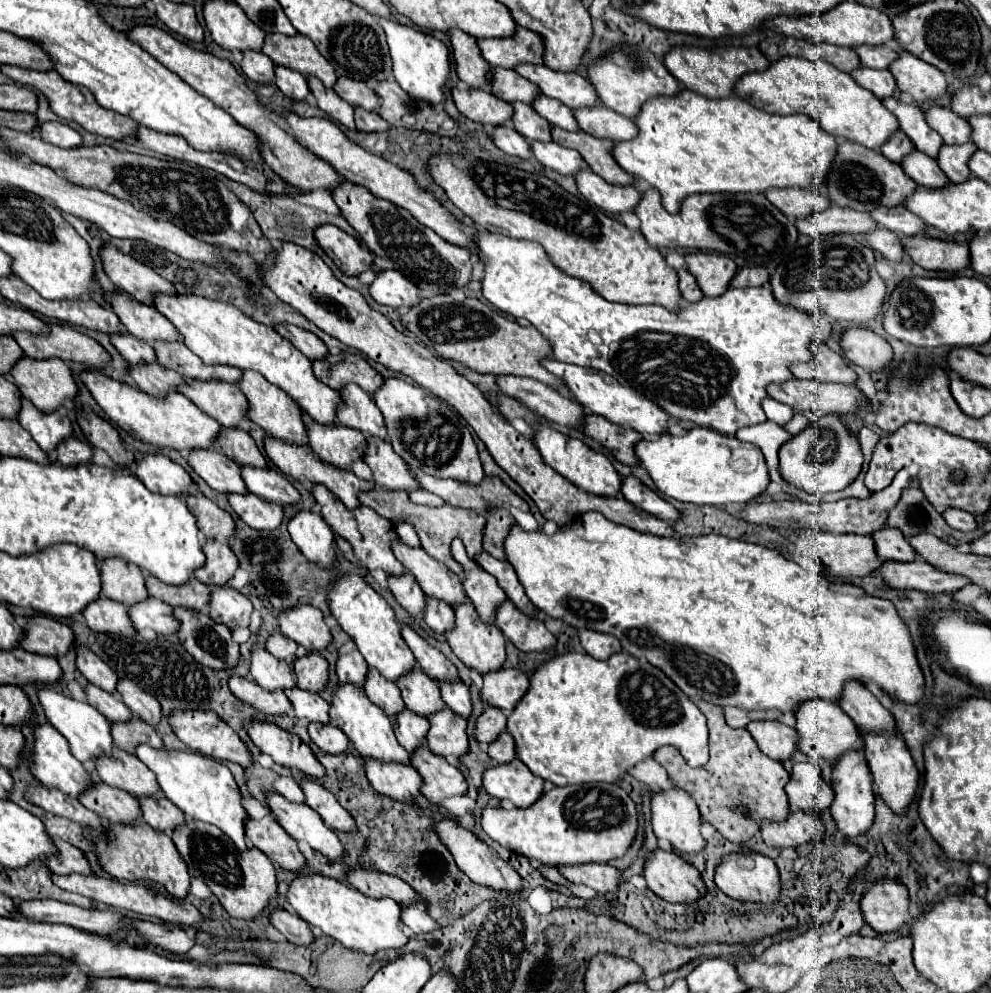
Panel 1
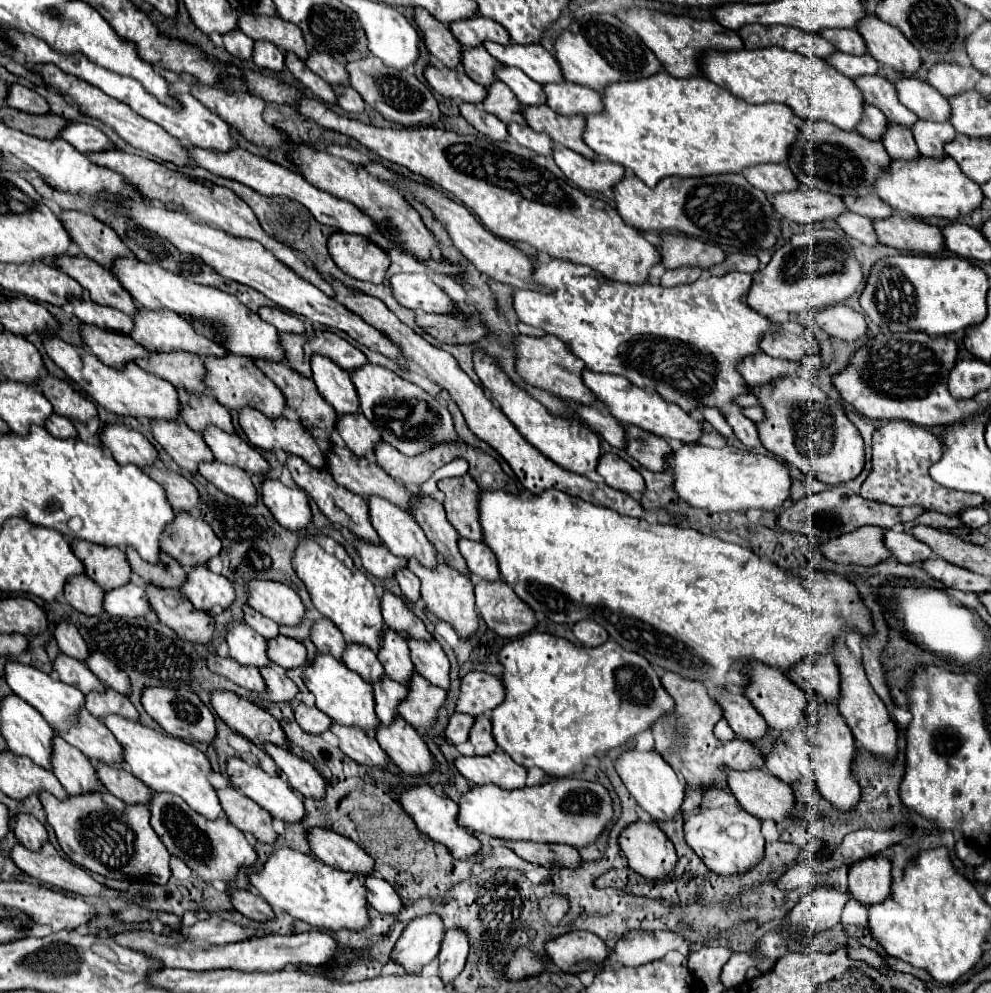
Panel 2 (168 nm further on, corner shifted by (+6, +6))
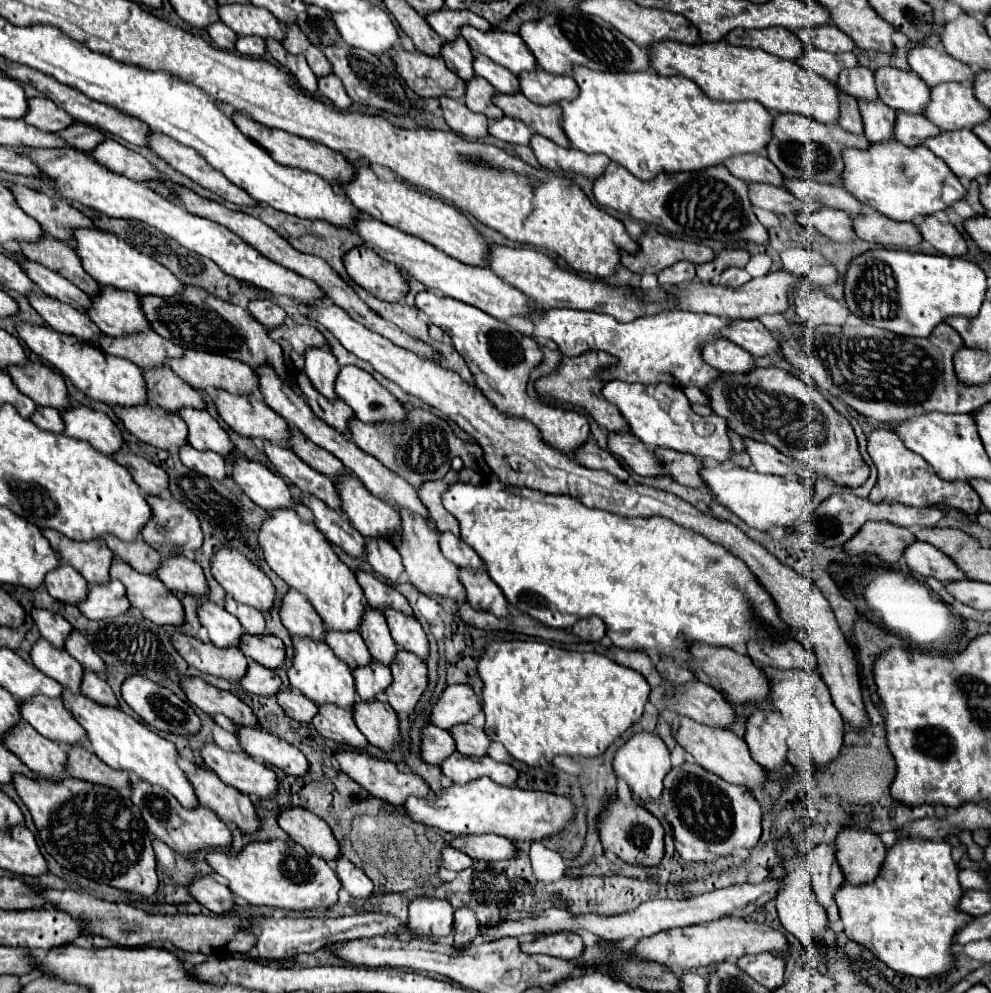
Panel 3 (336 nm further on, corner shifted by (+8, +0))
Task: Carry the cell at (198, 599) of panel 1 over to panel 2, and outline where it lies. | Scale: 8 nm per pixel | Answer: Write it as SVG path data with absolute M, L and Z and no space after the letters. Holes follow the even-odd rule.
M133 547L125 549L125 555L129 559L129 565L133 569L133 573L137 573L145 583L153 583L157 587L165 587L165 589L179 589L179 585L183 585L187 571L173 561L173 557L169 557L167 553L159 555L159 563L147 563L143 561Z

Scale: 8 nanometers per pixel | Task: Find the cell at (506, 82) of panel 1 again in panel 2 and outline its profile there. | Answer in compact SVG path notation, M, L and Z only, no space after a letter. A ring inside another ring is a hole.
M483 45L473 47L473 49L463 47L461 65L463 65L463 71L475 83L481 83L481 85L491 85L495 81L493 71L499 67L499 63L487 53L487 49Z

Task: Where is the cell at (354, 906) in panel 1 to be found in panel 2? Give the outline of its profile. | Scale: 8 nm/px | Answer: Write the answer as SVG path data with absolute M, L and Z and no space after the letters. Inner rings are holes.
M291 847L275 849L263 863L263 869L249 875L249 883L273 909L285 911L291 917L297 917L319 929L361 929L361 925L367 921L367 889L357 875L333 869L323 861Z

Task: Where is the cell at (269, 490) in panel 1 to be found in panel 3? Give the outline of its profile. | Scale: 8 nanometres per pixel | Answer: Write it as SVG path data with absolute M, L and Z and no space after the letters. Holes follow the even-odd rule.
M183 409L179 413L189 427L189 443L199 451L215 451L225 459L235 455L235 445L229 439L227 431L207 413L199 409Z

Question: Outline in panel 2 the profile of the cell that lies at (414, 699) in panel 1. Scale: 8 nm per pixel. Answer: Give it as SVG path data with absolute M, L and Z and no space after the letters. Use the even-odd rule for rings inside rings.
M385 627L381 633L381 649L377 651L377 657L389 677L399 681L401 685L409 687L409 673L413 671L413 661L409 661L409 647L405 645L405 639Z

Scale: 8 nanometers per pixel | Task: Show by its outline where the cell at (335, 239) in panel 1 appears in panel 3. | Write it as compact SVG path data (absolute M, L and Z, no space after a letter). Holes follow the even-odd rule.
M365 245L347 251L343 265L357 285L381 301L397 301L409 291L399 269Z

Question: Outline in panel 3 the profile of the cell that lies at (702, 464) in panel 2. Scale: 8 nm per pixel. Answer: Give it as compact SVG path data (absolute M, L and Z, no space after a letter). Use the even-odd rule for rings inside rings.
M723 465L703 467L699 471L699 477L703 479L711 497L719 505L727 507L741 521L745 521L749 527L759 529L759 531L765 531L771 525L793 527L797 519L803 515L803 507L811 501L809 491L797 479L787 479L779 475L763 475L759 471L745 469L745 467L731 467L731 469L725 469Z

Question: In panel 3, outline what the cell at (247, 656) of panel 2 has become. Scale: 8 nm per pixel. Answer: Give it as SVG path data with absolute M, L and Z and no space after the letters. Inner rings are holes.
M205 601L197 611L203 627L207 627L211 643L215 647L241 647L243 643L243 627L239 627L239 621L225 611L223 605L215 605Z

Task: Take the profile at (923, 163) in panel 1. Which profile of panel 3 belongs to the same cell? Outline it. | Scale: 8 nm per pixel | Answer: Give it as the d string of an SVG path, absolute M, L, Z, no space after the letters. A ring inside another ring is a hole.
M859 101L859 107L863 115L863 125L865 125L865 137L871 143L883 143L883 141L895 139L893 131L895 131L897 113L891 107L887 107L881 101L877 103Z

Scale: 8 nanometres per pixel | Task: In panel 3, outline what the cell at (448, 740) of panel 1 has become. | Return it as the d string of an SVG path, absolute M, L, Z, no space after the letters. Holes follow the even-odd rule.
M399 651L393 665L393 683L385 691L387 703L397 711L397 713L413 713L421 695L429 687L429 677L427 677L427 665L421 663L415 655L409 651Z

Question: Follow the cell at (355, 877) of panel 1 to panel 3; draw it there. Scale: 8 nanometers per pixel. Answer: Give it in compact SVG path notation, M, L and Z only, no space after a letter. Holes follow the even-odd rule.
M293 807L279 815L279 825L295 843L305 847L307 853L319 855L327 863L333 863L335 859L341 857L339 841L331 833L329 825L317 815L305 809Z

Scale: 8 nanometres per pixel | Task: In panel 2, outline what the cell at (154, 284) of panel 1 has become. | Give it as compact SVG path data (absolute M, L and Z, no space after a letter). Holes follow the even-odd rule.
M61 211L59 219L79 251L99 265L109 269L117 257L133 257L119 235L93 215L79 211Z

